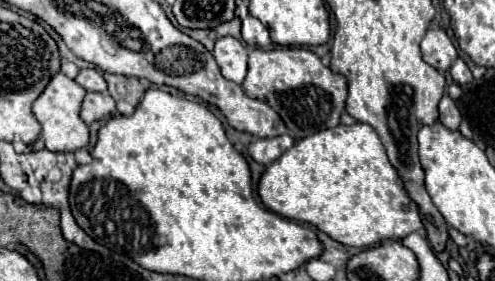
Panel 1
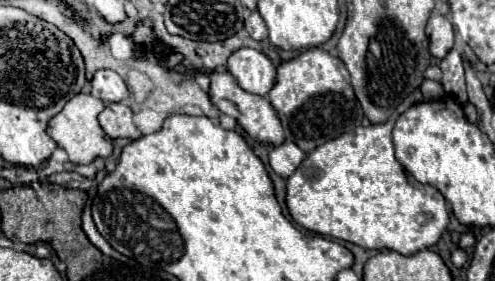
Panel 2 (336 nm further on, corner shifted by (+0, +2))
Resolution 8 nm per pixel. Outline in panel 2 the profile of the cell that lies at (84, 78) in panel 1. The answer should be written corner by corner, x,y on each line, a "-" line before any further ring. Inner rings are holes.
97,70
91,80
91,94
95,98
101,98
105,104
109,104
109,102
125,100
129,96
129,90
117,72

